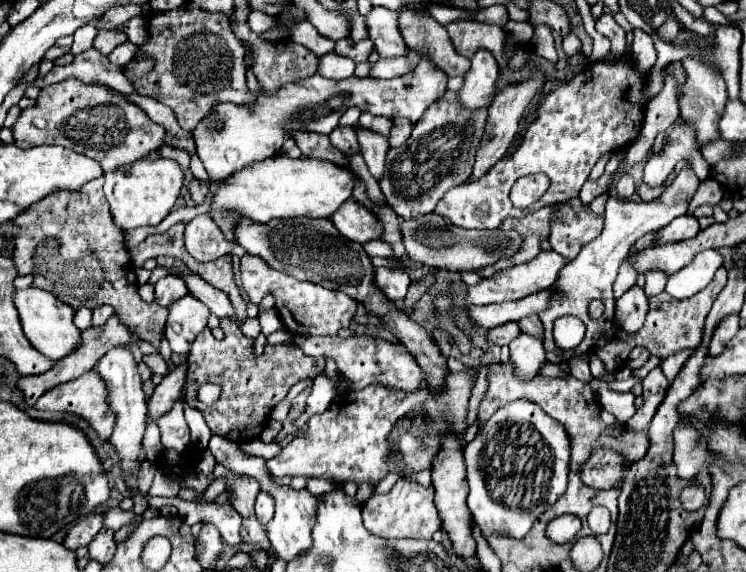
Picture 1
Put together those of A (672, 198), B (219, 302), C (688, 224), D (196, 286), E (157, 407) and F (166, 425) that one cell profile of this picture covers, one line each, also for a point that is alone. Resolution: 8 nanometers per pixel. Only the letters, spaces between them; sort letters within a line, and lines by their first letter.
A
B D
C
E
F

